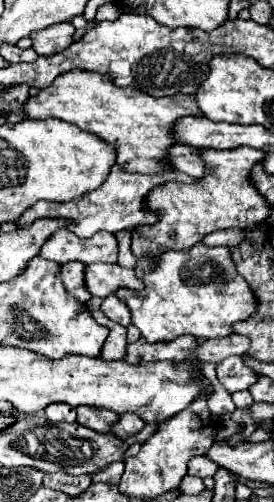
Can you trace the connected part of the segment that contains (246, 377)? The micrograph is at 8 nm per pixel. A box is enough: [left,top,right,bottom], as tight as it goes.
[217,356,257,394]

